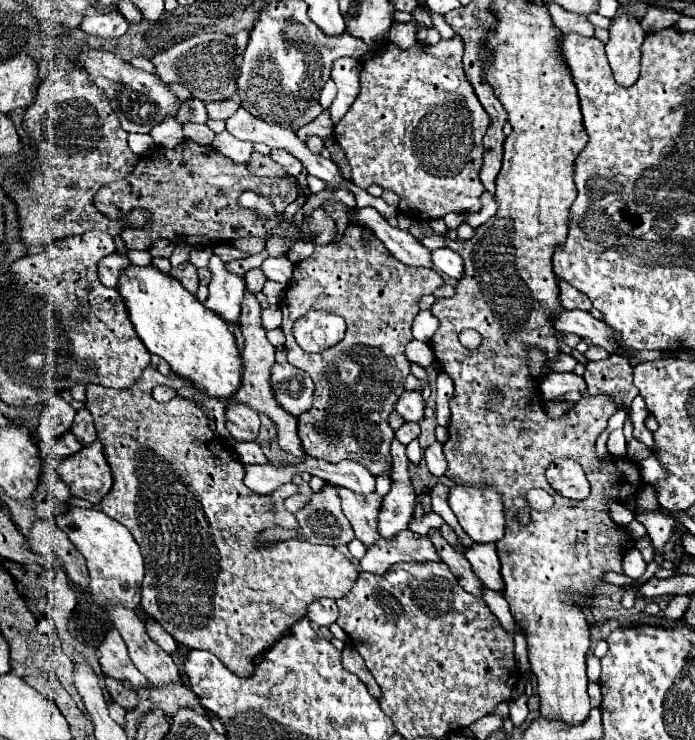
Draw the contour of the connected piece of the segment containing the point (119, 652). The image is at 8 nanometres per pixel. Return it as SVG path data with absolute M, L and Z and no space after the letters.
M115 628L107 630L99 646L99 662L107 676L121 680L127 688L137 690L141 686L147 686L147 678L143 678L143 674L139 674L139 670L131 662L127 654L127 646Z

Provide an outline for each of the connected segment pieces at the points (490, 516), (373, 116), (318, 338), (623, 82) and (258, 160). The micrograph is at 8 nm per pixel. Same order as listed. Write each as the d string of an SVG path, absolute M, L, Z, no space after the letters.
M457 484L449 492L449 506L473 542L497 542L505 534L505 504L491 484Z
M453 36L449 40L439 40L437 44L433 46L427 46L427 44L421 44L417 42L415 46L407 48L407 50L401 50L399 46L391 44L391 42L385 42L381 48L375 50L373 58L369 60L363 60L361 62L361 92L357 96L357 100L351 104L349 112L341 118L341 122L335 126L335 140L339 142L339 146L343 148L349 164L351 164L351 180L359 186L359 188L369 188L373 182L375 184L381 184L383 188L389 188L393 192L399 194L399 210L401 214L409 216L411 220L431 220L431 218L443 218L445 214L449 212L477 212L481 208L481 202L479 202L479 196L485 192L481 180L479 180L479 170L483 166L483 146L481 146L481 138L489 126L489 116L485 112L485 108L481 106L473 86L467 82L465 78L465 72L463 72L463 52L465 52L465 46L463 46L463 38L459 36Z
M309 310L293 324L293 336L305 352L323 352L345 334L345 320L323 310Z
M621 12L619 16L611 18L609 42L605 50L611 70L615 74L615 82L619 86L631 86L639 78L639 58L643 38L645 32L637 16Z
M259 152L251 154L247 166L249 166L249 172L255 174L255 176L267 176L267 178L275 178L275 176L283 178L283 176L287 176L287 174L283 174L283 166L279 166L269 156L259 154Z

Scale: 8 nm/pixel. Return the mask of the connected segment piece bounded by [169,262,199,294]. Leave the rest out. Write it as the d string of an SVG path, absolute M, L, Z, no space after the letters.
M183 262L183 264L179 264L177 268L171 268L171 272L169 272L173 278L177 278L191 294L195 294L197 292L197 288L199 288L199 280L197 280L197 268L191 264L191 262Z

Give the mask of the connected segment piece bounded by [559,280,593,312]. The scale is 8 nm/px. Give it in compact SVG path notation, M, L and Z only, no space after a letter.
M559 280L559 290L561 290L559 298L561 298L561 304L563 304L565 310L585 310L585 312L589 312L593 308L591 302L585 298L585 294L575 290L571 284Z

